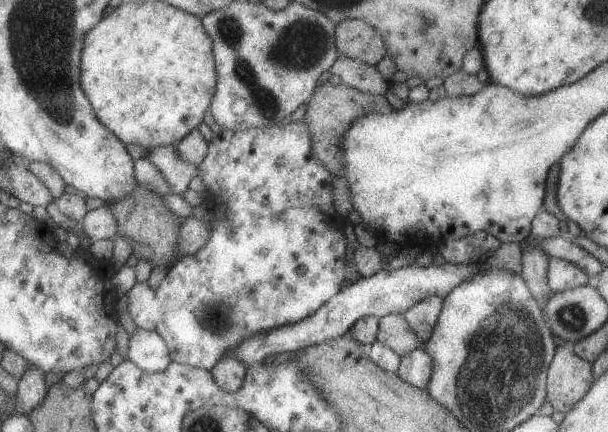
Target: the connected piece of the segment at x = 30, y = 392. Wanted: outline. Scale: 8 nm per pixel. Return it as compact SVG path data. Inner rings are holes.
M31 364L28 373L20 381L16 396L16 411L18 414L30 415L47 400L49 393L45 373Z

